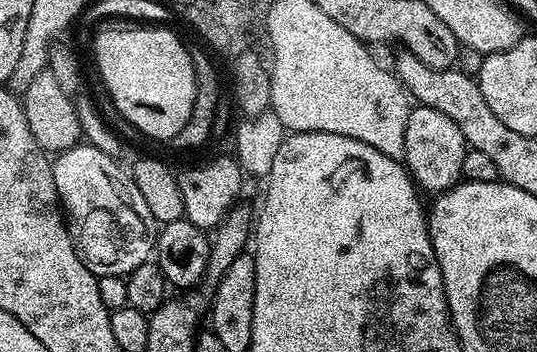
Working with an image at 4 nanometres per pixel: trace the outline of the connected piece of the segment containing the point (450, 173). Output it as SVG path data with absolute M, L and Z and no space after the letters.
M420 105L414 106L407 117L406 143L403 162L413 182L422 192L440 193L450 191L462 182L463 157L467 144L459 125L447 117L447 113L439 113L439 109L431 109Z

